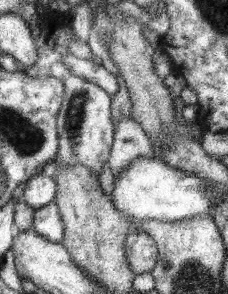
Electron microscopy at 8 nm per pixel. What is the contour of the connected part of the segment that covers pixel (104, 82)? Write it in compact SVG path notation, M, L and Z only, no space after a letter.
M65 52L62 55L62 61L66 63L66 67L70 69L73 75L97 84L110 94L117 93L119 89L117 78L101 64L94 64L91 60L81 59L69 52Z

